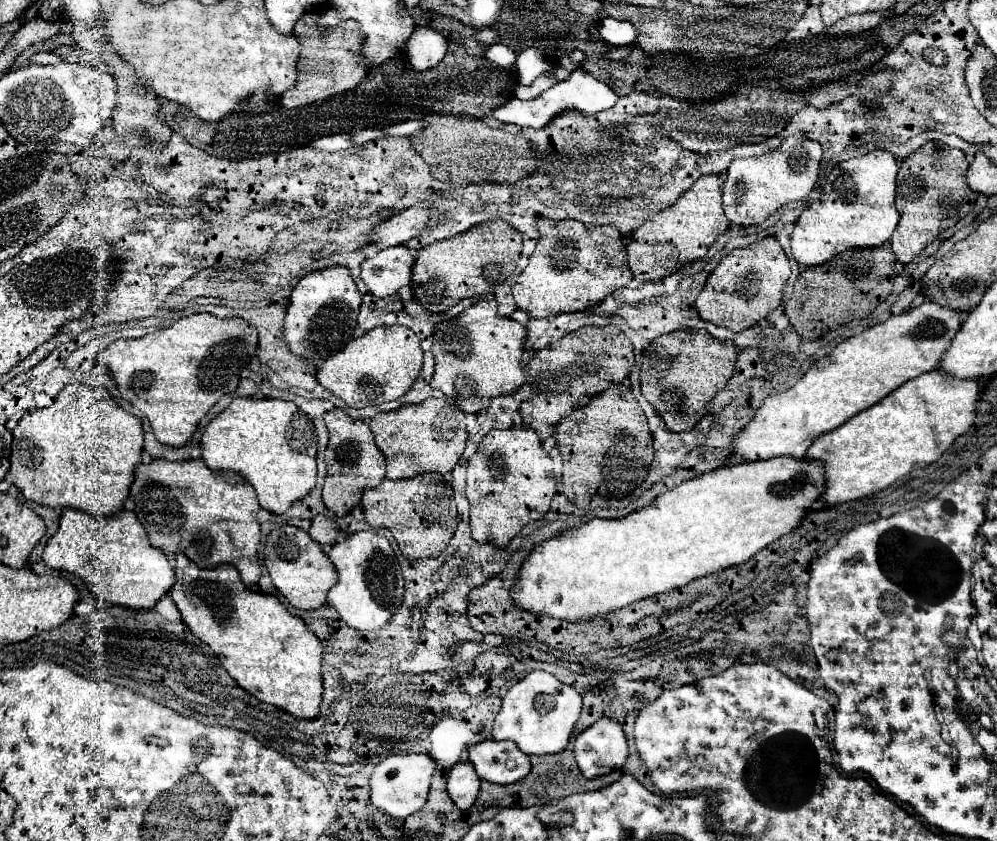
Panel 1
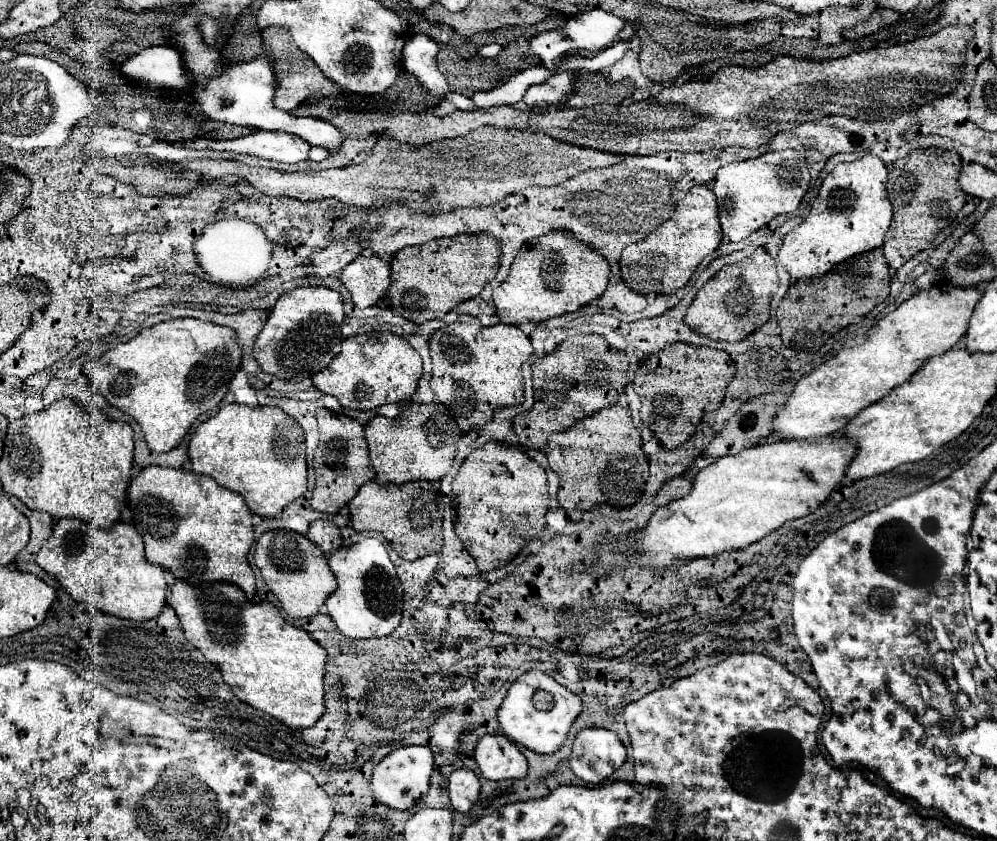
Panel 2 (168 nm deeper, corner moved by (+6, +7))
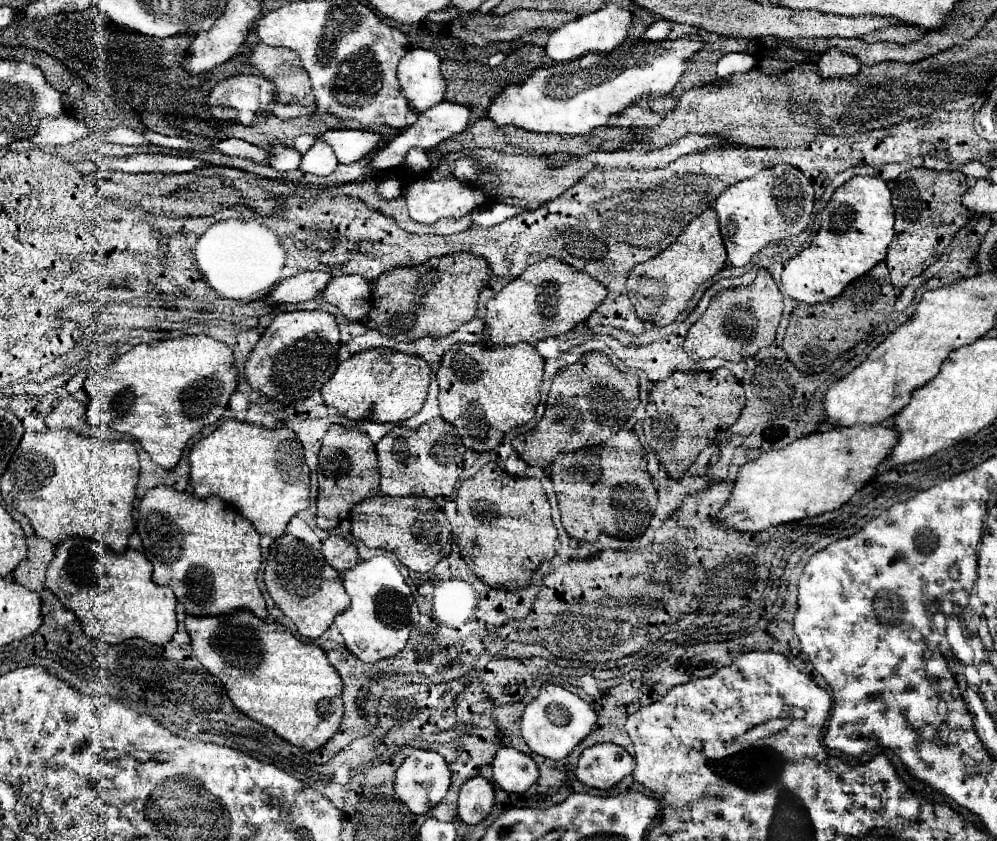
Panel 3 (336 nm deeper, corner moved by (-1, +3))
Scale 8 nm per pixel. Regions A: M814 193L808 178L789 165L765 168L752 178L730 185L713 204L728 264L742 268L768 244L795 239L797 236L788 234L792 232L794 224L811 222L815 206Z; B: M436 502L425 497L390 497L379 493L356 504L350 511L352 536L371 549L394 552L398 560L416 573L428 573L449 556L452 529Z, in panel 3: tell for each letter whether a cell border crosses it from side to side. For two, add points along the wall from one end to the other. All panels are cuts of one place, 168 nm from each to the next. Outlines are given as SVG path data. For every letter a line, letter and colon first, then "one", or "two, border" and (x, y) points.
A: one
B: one

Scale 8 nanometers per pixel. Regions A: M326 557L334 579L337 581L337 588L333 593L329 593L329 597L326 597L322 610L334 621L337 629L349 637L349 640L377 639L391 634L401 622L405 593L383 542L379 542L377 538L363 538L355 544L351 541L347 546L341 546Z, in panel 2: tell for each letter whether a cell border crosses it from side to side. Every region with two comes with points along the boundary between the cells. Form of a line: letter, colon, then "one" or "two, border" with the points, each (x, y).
A: one

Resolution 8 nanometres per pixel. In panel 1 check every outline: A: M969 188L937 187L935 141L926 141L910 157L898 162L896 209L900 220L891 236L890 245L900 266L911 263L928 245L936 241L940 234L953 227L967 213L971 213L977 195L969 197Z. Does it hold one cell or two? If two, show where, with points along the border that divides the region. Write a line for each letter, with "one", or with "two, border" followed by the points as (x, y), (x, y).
A: one

